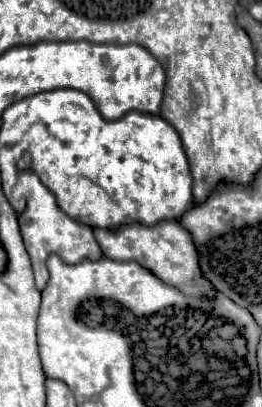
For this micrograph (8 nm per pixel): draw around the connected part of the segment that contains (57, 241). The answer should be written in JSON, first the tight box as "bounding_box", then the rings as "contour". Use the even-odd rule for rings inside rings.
{"bounding_box":[19,163,103,291],"contour":[[[19,163],[21,167],[21,177],[19,183],[23,187],[29,187],[29,195],[27,199],[27,207],[25,211],[19,215],[19,227],[21,227],[21,235],[23,235],[23,243],[25,249],[31,257],[33,263],[33,273],[35,273],[35,285],[39,291],[43,291],[47,287],[49,281],[49,273],[47,273],[47,257],[51,253],[59,255],[67,265],[77,265],[79,261],[97,261],[99,257],[103,257],[103,251],[99,249],[99,243],[95,241],[93,229],[89,229],[87,225],[81,225],[77,221],[73,221],[71,217],[67,217],[55,203],[53,193],[39,181],[39,177],[35,173],[31,173],[29,169],[25,169],[23,163]]]}

